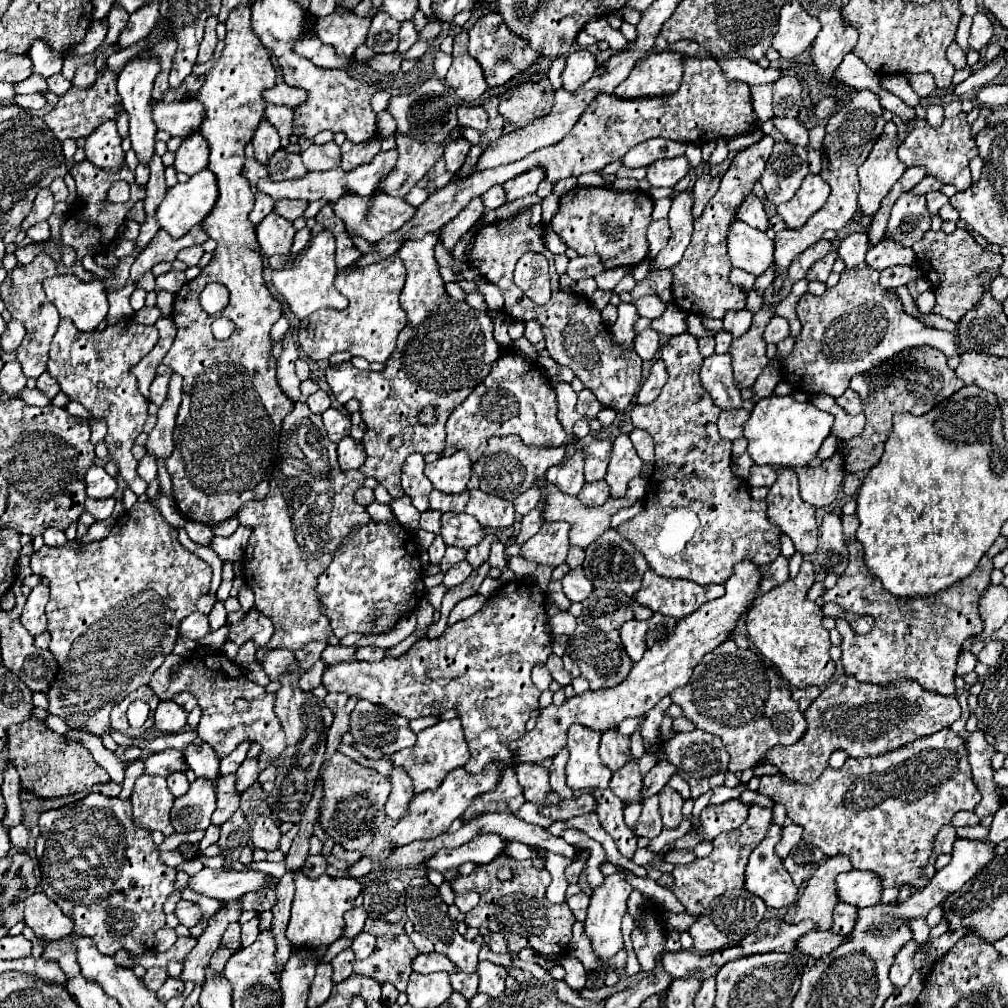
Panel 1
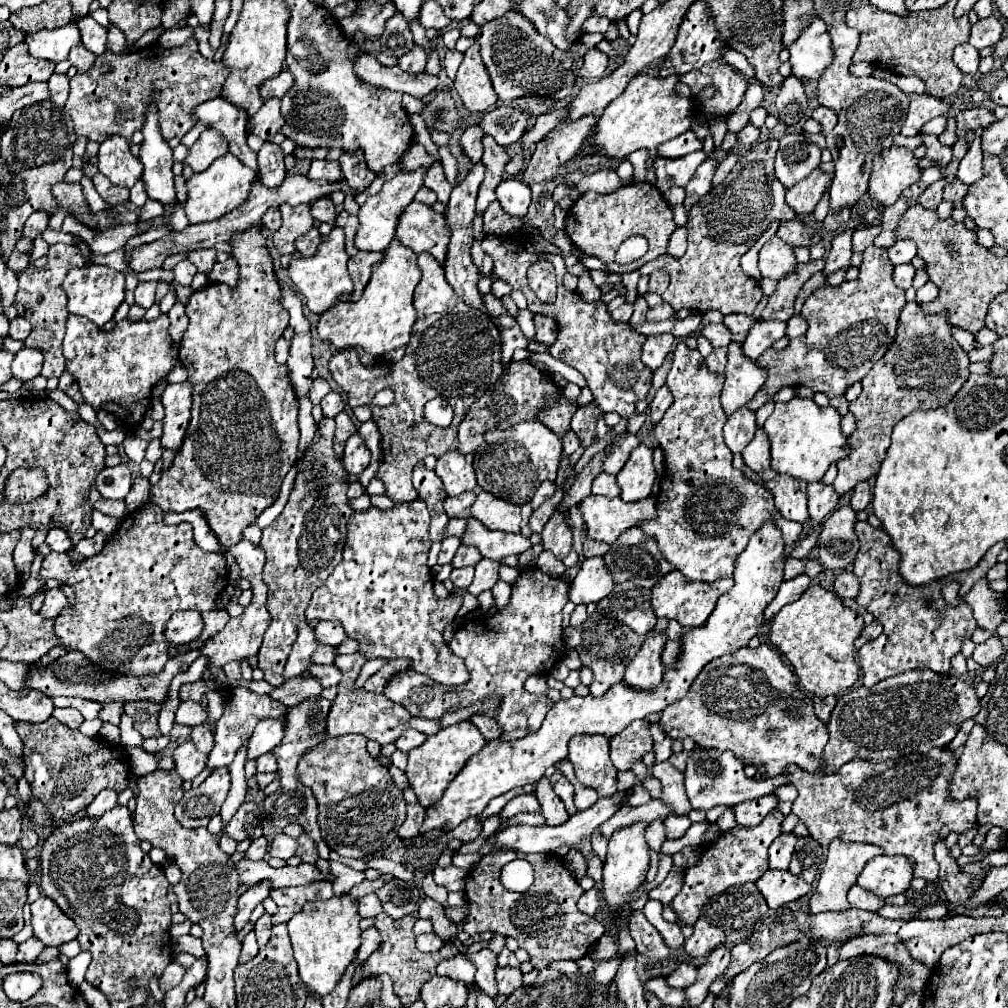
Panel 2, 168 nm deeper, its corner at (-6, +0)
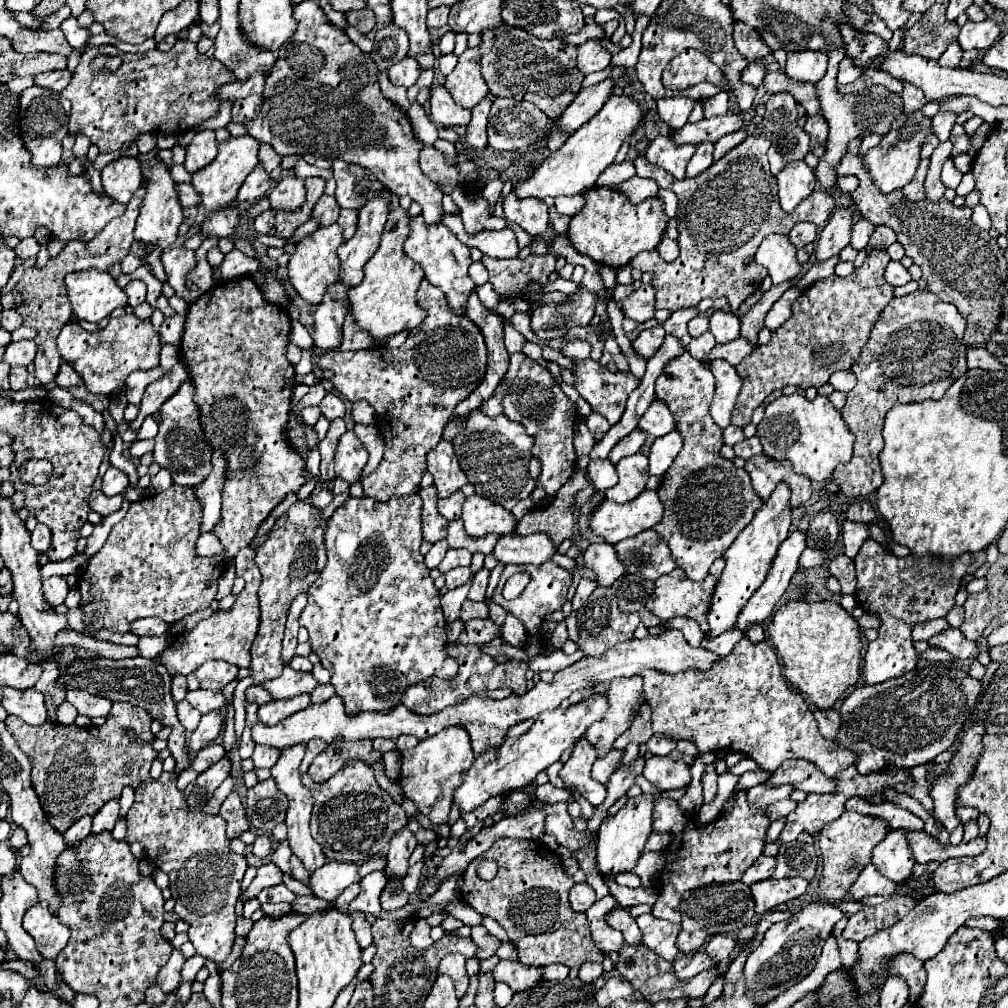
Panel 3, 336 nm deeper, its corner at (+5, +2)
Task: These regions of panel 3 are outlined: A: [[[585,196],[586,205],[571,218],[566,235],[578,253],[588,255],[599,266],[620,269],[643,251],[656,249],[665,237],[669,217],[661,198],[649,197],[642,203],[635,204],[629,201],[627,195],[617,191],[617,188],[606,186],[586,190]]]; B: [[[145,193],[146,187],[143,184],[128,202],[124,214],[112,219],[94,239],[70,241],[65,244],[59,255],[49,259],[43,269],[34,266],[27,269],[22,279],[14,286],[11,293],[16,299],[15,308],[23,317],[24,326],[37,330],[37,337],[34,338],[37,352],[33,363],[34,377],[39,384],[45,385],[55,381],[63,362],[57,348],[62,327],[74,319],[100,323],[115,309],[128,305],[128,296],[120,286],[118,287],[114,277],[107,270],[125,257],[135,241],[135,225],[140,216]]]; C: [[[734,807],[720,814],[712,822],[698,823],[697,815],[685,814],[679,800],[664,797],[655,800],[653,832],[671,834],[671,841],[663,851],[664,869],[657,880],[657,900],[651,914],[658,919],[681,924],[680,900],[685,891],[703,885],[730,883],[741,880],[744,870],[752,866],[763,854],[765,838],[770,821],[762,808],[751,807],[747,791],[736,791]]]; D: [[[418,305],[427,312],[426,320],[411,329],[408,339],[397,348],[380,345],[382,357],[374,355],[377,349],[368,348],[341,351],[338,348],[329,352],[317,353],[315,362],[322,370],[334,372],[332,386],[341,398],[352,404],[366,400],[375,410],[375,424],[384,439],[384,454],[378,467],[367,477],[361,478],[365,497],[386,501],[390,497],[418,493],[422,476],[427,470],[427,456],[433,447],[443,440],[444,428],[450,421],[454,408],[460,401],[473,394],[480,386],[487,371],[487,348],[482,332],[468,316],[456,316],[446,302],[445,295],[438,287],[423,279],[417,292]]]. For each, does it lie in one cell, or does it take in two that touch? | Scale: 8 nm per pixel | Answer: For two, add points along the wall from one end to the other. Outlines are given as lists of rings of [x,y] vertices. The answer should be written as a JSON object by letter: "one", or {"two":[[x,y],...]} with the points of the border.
{"A":"one","B":{"two":[[106,271],[87,268],[70,272],[64,278],[67,299],[71,304],[74,318]]},"C":"one","D":"one"}

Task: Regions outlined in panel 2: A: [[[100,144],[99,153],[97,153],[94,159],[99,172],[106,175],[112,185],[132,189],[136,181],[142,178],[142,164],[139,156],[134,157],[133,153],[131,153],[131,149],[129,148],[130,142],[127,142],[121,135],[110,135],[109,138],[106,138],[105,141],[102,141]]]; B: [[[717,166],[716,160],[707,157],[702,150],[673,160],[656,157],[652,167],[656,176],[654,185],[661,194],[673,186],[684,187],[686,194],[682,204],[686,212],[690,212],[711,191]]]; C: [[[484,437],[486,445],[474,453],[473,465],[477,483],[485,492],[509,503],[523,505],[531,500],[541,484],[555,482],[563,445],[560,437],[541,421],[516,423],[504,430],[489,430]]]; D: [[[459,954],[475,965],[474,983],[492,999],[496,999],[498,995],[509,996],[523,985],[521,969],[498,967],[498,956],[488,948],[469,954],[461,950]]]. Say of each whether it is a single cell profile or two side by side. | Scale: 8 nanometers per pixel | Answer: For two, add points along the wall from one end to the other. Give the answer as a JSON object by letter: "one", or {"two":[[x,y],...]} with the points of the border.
{"A":"one","B":{"two":[[708,158],[694,171],[684,188]]},"C":"one","D":{"two":[[497,965],[494,975],[498,994]]}}

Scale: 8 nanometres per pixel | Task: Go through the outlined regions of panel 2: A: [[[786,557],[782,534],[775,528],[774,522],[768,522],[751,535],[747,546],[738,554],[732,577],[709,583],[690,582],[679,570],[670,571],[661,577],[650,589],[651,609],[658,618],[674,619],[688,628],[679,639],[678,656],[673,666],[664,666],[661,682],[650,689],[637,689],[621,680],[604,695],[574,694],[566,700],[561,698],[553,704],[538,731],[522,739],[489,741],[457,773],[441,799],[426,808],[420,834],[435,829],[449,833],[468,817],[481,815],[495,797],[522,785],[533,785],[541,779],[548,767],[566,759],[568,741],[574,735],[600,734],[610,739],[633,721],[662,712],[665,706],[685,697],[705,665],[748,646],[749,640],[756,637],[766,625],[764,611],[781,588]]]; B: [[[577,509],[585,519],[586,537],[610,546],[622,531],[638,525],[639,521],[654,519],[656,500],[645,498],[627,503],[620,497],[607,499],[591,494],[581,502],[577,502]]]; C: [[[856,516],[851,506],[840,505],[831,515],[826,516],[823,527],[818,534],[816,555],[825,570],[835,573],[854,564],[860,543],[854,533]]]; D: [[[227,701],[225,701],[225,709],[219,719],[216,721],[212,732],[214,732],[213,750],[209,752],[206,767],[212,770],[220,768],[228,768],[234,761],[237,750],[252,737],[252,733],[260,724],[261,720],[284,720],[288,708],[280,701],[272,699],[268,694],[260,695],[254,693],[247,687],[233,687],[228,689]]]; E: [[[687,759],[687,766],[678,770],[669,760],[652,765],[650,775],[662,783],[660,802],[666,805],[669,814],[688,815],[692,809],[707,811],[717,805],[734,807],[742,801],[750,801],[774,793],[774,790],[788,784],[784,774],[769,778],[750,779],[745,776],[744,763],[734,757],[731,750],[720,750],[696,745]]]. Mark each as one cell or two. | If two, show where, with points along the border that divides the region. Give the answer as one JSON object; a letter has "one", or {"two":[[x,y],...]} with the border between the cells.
{"A":{"two":[[732,577],[732,586],[716,601],[704,623],[688,628]]},"B":"one","C":"one","D":"one","E":{"two":[[682,770],[686,796],[692,808]]}}

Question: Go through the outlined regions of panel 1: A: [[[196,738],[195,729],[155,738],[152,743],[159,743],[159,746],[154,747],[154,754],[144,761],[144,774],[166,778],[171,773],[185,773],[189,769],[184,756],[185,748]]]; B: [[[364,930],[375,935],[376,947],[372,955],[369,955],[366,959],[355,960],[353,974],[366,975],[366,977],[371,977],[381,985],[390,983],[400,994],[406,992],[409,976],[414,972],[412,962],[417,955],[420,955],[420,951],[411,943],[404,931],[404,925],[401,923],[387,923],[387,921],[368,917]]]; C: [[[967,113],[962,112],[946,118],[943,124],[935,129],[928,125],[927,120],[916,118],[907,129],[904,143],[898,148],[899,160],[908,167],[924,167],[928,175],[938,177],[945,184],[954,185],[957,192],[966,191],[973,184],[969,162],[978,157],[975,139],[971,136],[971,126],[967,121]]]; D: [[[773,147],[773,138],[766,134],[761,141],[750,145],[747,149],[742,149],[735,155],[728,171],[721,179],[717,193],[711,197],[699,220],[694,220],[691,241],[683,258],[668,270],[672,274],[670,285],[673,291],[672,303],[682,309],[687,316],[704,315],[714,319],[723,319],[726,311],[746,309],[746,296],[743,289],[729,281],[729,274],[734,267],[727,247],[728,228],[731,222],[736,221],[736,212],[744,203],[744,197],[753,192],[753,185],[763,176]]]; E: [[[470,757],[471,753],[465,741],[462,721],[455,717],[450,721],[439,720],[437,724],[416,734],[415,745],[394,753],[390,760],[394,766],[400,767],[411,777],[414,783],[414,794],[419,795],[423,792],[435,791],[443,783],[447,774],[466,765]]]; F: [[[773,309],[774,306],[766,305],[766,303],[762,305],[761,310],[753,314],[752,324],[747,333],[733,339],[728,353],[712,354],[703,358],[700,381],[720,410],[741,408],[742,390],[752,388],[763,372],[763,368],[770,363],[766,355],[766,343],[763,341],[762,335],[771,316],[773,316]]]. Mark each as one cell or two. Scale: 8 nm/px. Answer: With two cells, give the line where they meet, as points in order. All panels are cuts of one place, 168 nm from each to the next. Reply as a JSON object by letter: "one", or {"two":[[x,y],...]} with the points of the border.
{"A":{"two":[[154,751],[172,747],[183,752]]},"B":"one","C":"one","D":"one","E":"one","F":{"two":[[729,352],[733,380],[741,390]]}}

